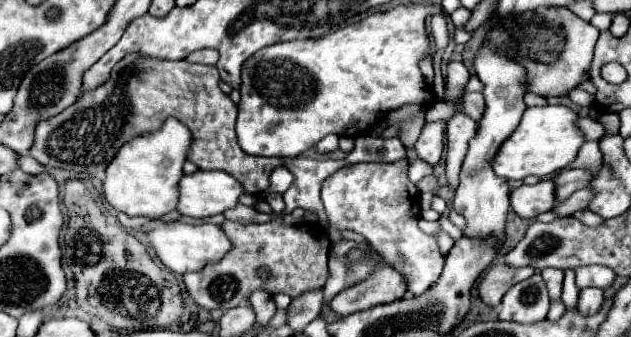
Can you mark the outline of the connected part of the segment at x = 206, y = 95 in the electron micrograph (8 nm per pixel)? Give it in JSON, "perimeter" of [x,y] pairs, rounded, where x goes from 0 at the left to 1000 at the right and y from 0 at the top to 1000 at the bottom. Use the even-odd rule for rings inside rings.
{"perimeter":[[[203,157],[197,175],[190,175],[181,193],[177,223],[168,246],[162,246],[158,258],[152,258],[146,270],[133,270],[117,312],[111,312],[108,323],[101,323],[89,347],[63,359],[63,371],[57,377],[54,430],[44,454],[57,478],[63,478],[67,490],[73,490],[79,501],[95,496],[95,501],[114,501],[114,507],[127,513],[127,507],[139,507],[143,496],[162,490],[162,507],[165,507],[168,490],[184,466],[187,442],[197,424],[203,424],[209,407],[219,407],[225,395],[238,395],[244,383],[254,383],[257,359],[263,347],[279,347],[282,359],[298,371],[298,383],[304,383],[304,401],[307,401],[307,424],[298,454],[300,478],[317,501],[349,501],[365,519],[374,519],[374,531],[387,549],[387,561],[396,579],[412,579],[412,573],[425,567],[428,513],[447,490],[447,472],[444,466],[403,466],[403,460],[393,460],[380,442],[380,430],[374,418],[374,395],[371,395],[374,312],[368,306],[368,294],[361,282],[355,282],[349,270],[345,246],[349,246],[349,228],[339,199],[304,193],[292,175],[288,181],[263,181],[263,175],[247,175],[247,169],[228,169],[219,157]]]}

